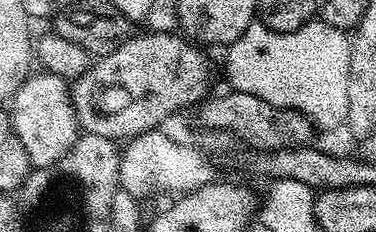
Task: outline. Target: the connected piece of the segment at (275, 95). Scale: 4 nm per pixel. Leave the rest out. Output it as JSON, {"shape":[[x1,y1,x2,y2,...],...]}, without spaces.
{"shape":[[312,19,300,29,288,33,278,33,262,23,252,23,226,51,227,77,231,80,229,85,232,90,248,92,249,95,255,95,279,109,303,113,319,129,331,129,338,121,340,124,351,58,351,37,346,32,327,26,320,19]]}

